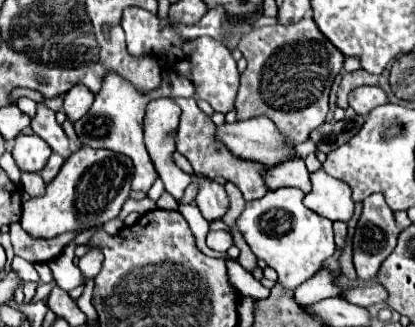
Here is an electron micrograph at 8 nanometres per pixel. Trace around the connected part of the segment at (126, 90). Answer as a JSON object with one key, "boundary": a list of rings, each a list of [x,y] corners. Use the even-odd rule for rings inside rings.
{"boundary":[[[170,71],[170,84],[162,81],[162,85],[150,93],[140,93],[130,81],[126,81],[124,77],[120,77],[118,73],[106,73],[104,81],[102,81],[102,93],[96,95],[90,111],[74,123],[74,129],[80,137],[80,141],[88,147],[94,149],[108,149],[114,153],[122,153],[126,157],[132,159],[134,163],[134,181],[132,181],[132,189],[136,191],[148,191],[152,187],[152,183],[158,179],[156,177],[156,169],[152,165],[152,159],[148,157],[148,151],[144,149],[144,137],[142,137],[142,119],[144,119],[144,111],[150,99],[158,99],[158,97],[193,97],[195,88],[191,81],[182,77],[175,71]],[[108,91],[116,91],[108,93]]]}

